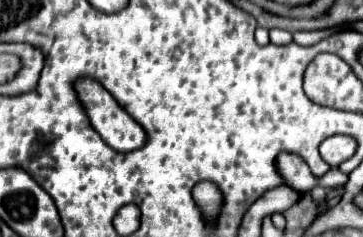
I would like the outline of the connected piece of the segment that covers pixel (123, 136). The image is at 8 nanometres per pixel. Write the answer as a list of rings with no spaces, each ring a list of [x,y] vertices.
[[[77,80],[75,90],[79,92],[79,100],[91,120],[91,126],[101,134],[101,138],[111,148],[115,148],[117,152],[131,152],[145,144],[143,128],[135,120],[131,120],[131,116],[127,116],[123,108],[119,108],[119,102],[103,88],[103,84],[99,84],[99,80]]]

